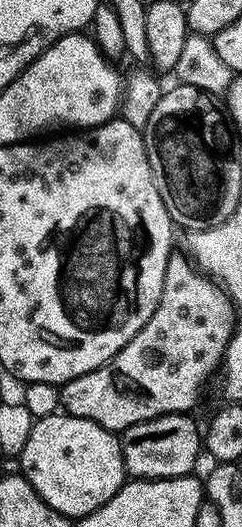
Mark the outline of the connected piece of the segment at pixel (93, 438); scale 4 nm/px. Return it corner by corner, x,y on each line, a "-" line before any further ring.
57,414
50,418
38,420
34,430
30,430
30,442
26,442
19,449
19,452
19,475
27,478
30,486
34,486
34,490
38,490
40,496
50,498
50,503
54,508
61,510
101,508
106,506
106,502
110,502
110,498
114,498
120,493
126,483
121,437
86,418

